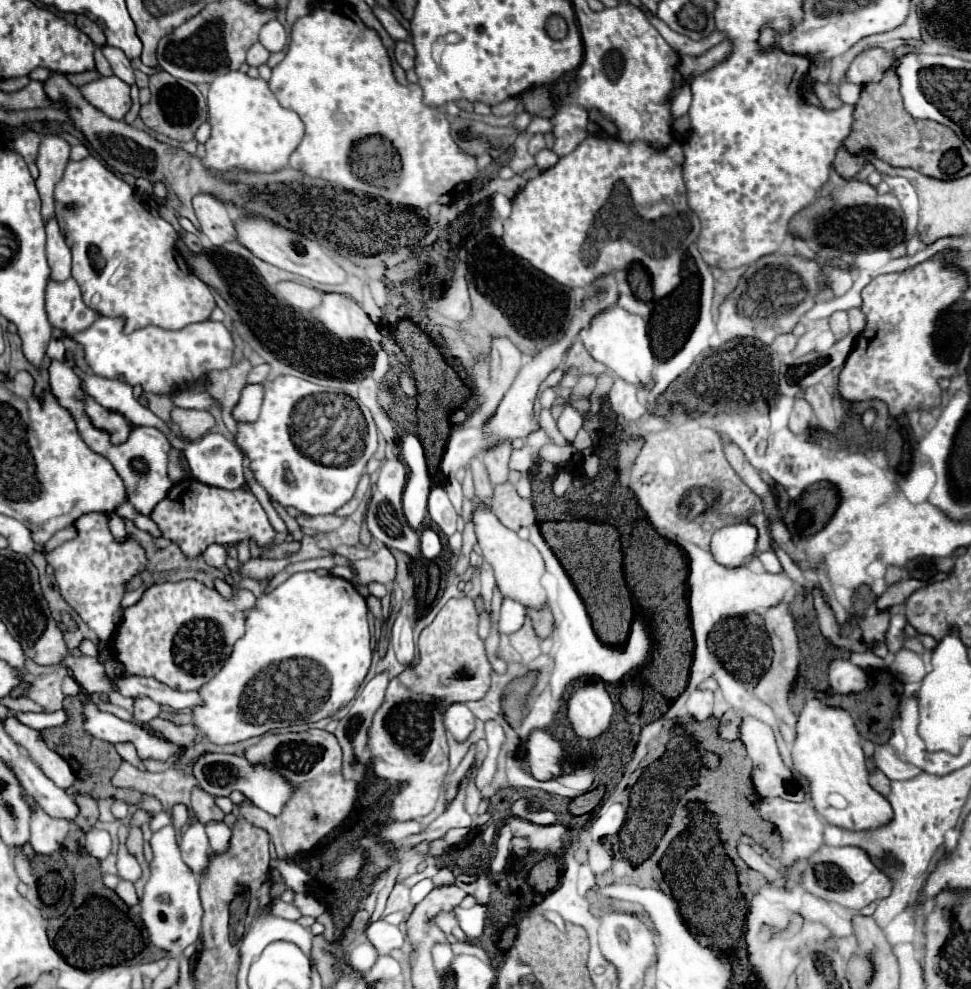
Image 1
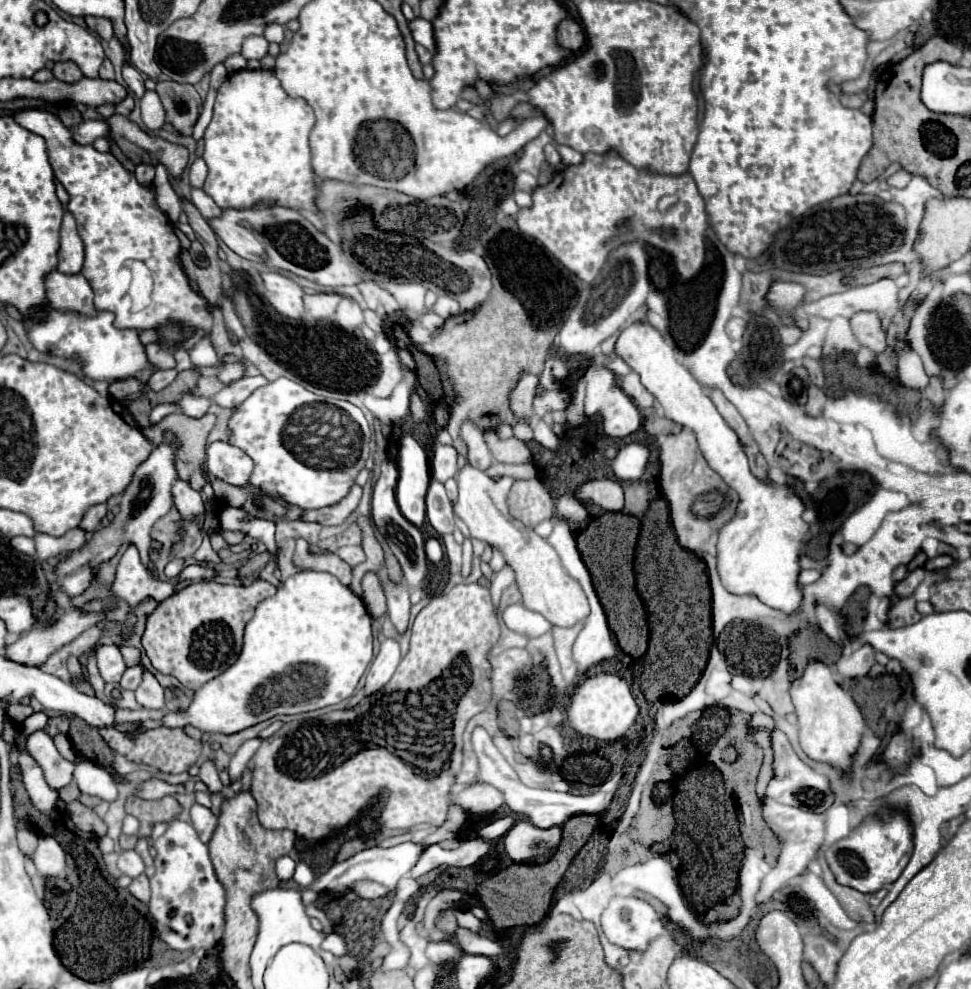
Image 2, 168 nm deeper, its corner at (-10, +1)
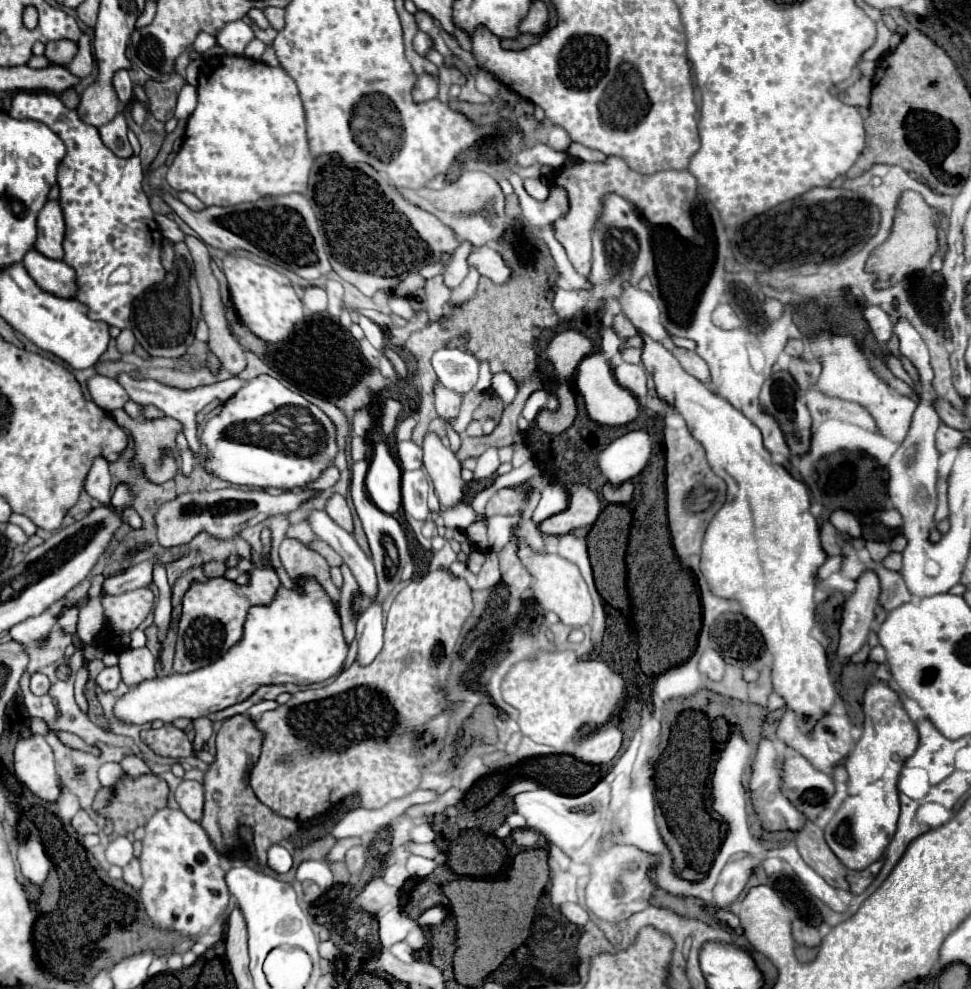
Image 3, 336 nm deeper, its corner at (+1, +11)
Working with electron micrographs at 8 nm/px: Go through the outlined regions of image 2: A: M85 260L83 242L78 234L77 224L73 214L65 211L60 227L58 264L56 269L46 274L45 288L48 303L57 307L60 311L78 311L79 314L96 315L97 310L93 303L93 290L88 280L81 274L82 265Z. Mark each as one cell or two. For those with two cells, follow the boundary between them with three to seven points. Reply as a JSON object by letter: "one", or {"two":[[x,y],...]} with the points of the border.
{"A":{"two":[[54,269],[64,273],[80,273]]}}

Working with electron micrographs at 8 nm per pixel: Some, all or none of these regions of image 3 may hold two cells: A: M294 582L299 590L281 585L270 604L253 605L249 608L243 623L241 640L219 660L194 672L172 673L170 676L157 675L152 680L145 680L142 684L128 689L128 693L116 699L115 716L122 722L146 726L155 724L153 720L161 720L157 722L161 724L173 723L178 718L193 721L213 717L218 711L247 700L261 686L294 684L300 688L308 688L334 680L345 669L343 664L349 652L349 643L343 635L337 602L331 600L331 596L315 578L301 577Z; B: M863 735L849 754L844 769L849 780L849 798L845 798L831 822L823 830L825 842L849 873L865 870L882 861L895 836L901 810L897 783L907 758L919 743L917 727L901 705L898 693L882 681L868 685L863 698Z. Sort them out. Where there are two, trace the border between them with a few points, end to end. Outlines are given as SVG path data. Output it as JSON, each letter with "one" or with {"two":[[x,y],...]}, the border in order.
{"A":"one","B":"one"}

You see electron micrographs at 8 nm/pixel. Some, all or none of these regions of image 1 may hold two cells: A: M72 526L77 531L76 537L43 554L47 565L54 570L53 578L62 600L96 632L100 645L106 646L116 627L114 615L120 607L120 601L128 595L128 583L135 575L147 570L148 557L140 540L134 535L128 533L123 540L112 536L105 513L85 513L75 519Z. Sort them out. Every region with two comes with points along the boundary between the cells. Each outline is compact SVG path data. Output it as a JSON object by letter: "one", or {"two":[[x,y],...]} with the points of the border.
{"A":"one"}

